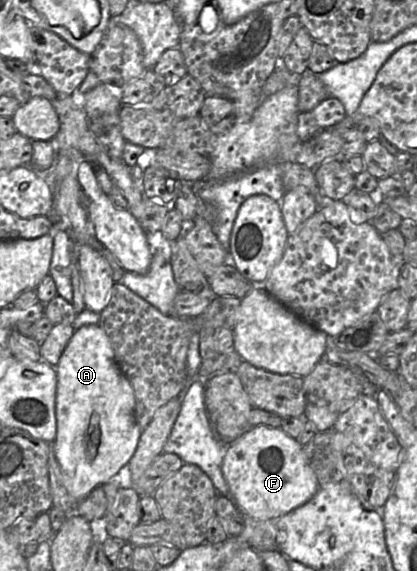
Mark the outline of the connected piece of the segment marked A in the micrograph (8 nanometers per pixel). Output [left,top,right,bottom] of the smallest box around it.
[56,324,142,501]

